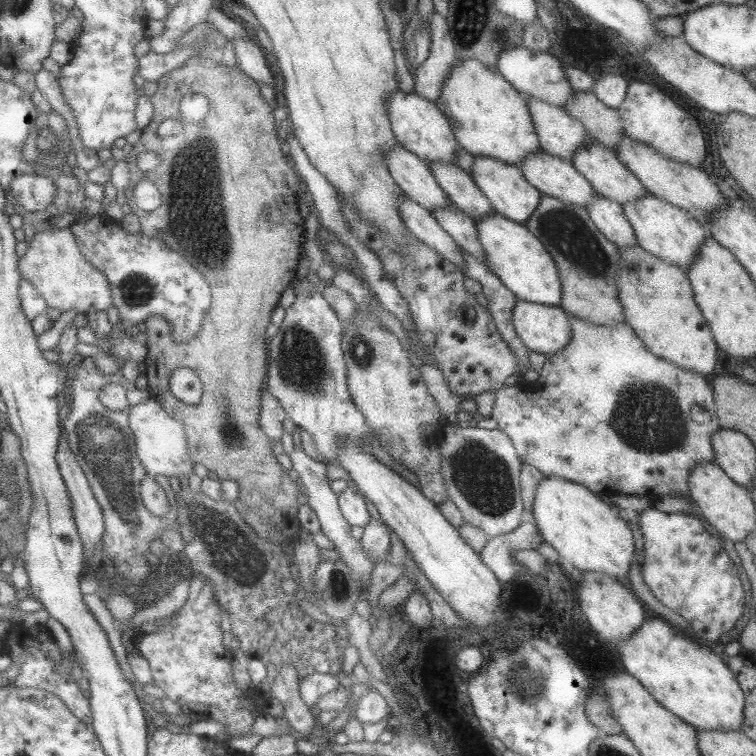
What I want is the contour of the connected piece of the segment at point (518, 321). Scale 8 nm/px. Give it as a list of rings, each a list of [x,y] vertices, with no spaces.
[[[518,300],[512,310],[512,321],[526,348],[540,354],[556,354],[572,338],[570,317],[560,305]]]

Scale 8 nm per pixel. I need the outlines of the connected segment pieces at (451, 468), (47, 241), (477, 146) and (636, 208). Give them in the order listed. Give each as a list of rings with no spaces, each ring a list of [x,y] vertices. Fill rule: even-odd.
[[[449,424],[441,448],[450,500],[462,513],[464,522],[481,528],[491,538],[518,528],[526,518],[520,480],[523,462],[511,439],[499,429],[455,428]]]
[[[72,227],[38,232],[20,262],[23,279],[32,279],[46,297],[50,307],[87,314],[110,310],[115,306],[110,277],[96,268],[84,255],[79,238]]]
[[[479,59],[456,60],[436,102],[447,118],[451,119],[461,148],[474,157],[490,156],[518,167],[530,154],[541,150],[526,97],[503,74],[498,70],[490,70]]]
[[[649,191],[642,198],[636,198],[632,202],[624,202],[622,208],[628,222],[634,229],[638,244],[650,254],[654,254],[656,258],[672,262],[685,271],[696,260],[700,246],[709,237],[709,231],[696,218],[692,218],[692,214],[658,198]]]

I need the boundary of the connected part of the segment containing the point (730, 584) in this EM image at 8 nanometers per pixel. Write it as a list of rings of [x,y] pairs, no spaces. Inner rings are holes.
[[[656,508],[644,510],[639,517],[639,527],[644,539],[644,563],[642,575],[652,594],[666,608],[674,610],[685,618],[691,626],[690,632],[705,643],[719,640],[720,636],[730,632],[734,624],[742,618],[746,604],[746,594],[740,579],[738,567],[724,550],[718,535],[707,523],[694,515],[685,513],[666,514]]]

